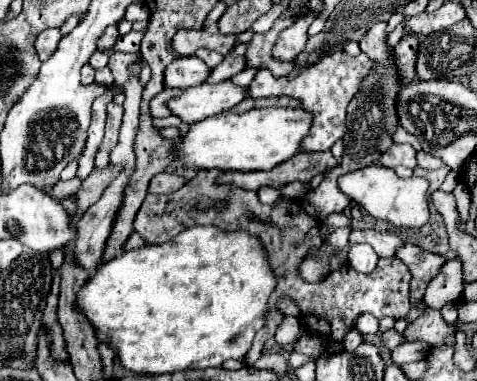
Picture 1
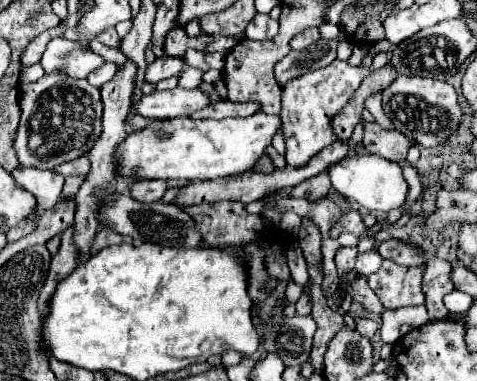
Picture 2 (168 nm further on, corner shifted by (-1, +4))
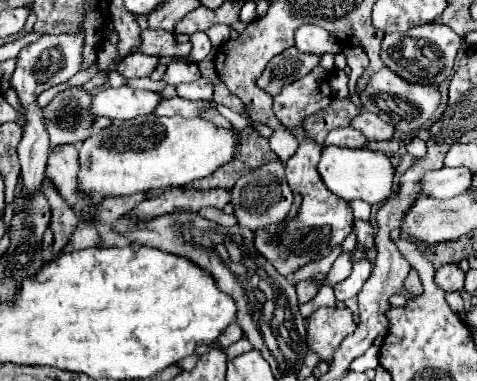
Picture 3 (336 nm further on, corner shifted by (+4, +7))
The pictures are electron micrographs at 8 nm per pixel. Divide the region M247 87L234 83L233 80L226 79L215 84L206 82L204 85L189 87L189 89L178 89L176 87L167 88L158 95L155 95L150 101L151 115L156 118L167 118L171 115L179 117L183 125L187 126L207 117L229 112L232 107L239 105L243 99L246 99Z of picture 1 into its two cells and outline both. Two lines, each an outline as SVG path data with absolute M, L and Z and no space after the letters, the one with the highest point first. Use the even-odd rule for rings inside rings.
M226 79L215 84L184 89L180 96L167 102L172 115L179 117L187 126L207 117L229 112L232 107L246 99L247 87Z
M165 87L161 93L155 95L155 97L153 97L153 99L150 101L149 111L151 111L151 115L156 118L167 118L171 116L172 112L170 109L168 109L167 102L176 98L177 96L180 96L182 91L182 89L178 89L176 87Z

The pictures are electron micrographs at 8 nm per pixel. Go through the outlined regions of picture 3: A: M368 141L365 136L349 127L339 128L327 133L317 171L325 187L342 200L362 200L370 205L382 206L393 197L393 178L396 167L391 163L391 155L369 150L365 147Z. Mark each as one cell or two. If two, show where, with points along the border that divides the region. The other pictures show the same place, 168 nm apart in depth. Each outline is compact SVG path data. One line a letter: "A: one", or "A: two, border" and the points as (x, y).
A: two, border (364, 147), (345, 148), (328, 145), (323, 148)

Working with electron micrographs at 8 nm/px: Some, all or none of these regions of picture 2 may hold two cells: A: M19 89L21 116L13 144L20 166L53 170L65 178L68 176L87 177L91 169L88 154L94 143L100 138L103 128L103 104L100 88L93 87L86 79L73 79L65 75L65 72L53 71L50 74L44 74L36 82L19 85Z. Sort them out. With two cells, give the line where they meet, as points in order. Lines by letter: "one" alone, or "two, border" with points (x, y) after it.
A: two, border (87, 155), (82, 154), (71, 158), (68, 161), (59, 163), (52, 169)

